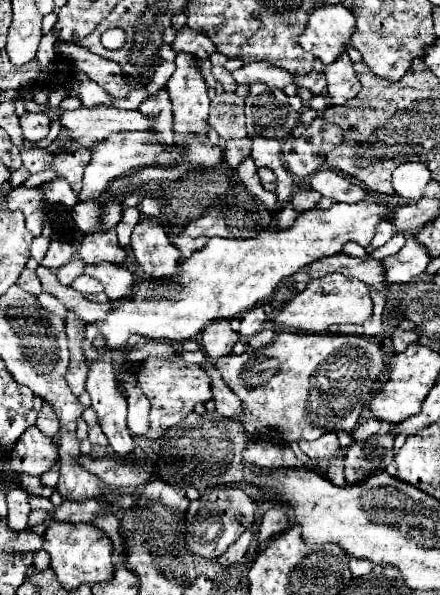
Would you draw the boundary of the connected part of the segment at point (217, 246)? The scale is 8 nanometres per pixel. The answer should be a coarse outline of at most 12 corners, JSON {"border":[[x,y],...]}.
{"border":[[335,203],[271,221],[255,239],[213,237],[181,275],[137,281],[87,325],[171,343],[263,303],[289,275],[367,247],[383,203]]}

